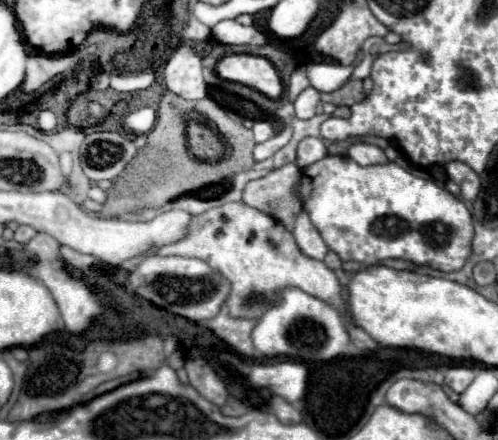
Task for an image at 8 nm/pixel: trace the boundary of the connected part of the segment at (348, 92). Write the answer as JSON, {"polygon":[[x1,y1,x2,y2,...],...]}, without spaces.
{"polygon":[[350,79,342,89,334,91,334,93,322,93,322,101,324,103,332,103,336,107,340,105,354,105,356,101,362,101,362,81,360,79]]}

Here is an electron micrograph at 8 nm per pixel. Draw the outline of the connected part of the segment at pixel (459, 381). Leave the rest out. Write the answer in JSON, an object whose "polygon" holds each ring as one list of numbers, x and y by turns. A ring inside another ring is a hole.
{"polygon":[[450,367,446,369,446,385,454,389,456,393,462,393,474,379,474,373,470,367]]}

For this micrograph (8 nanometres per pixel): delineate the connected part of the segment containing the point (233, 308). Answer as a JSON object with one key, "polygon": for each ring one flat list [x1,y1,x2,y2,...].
{"polygon":[[228,203,196,215,192,219,190,233,182,241,158,249,158,255,196,257,224,273,224,277,232,281,232,293,226,305,234,317,260,317,260,313,276,301,276,293,284,287,298,287,322,301,328,301,338,311,344,311,340,283,334,271,328,269,324,261,310,259,300,253,292,233,288,233,282,223,244,203]]}

